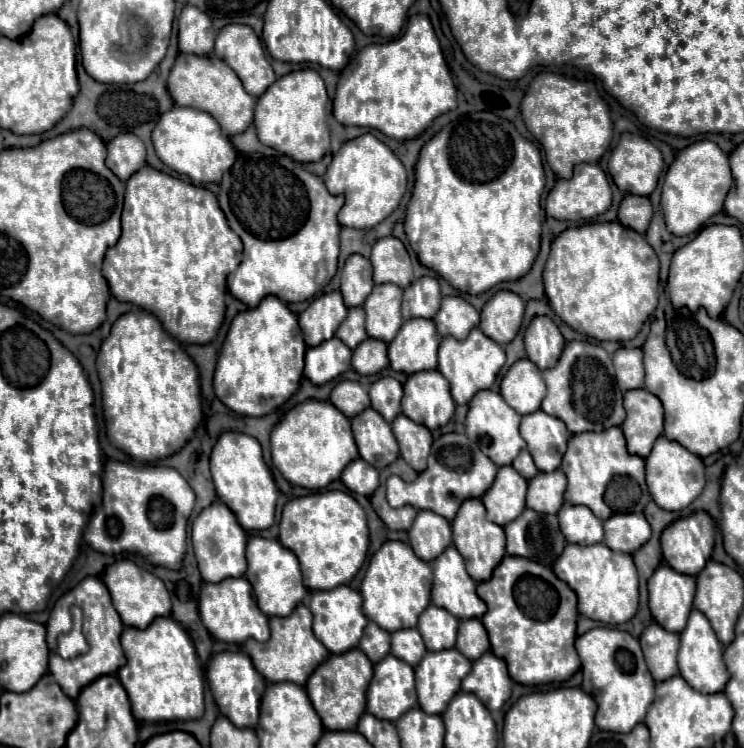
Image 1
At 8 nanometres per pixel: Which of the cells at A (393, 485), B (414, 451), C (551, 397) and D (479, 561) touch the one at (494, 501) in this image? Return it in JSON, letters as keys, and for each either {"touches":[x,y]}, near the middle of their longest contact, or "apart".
{"A":{"touches":[492,483]},"B":"apart","C":"apart","D":{"touches":[487,517]}}

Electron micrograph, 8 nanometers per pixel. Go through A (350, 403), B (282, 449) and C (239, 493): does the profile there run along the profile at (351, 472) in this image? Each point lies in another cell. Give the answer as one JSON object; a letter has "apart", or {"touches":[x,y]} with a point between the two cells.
{"A":"apart","B":{"touches":[347,465]},"C":"apart"}

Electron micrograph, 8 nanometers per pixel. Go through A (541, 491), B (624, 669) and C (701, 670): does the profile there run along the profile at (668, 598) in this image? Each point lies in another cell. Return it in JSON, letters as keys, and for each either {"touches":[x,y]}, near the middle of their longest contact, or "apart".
{"A":"apart","B":"apart","C":{"touches":[686,620]}}

